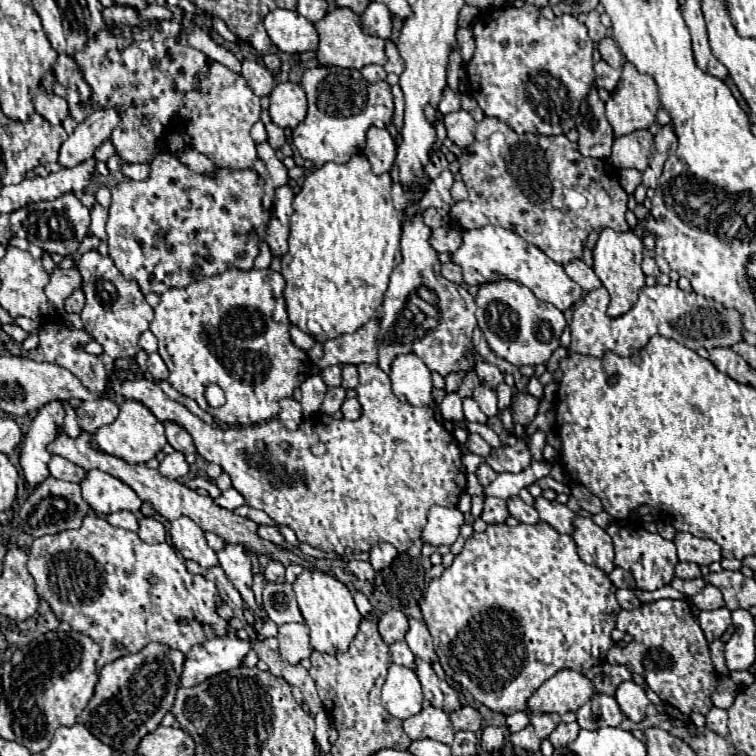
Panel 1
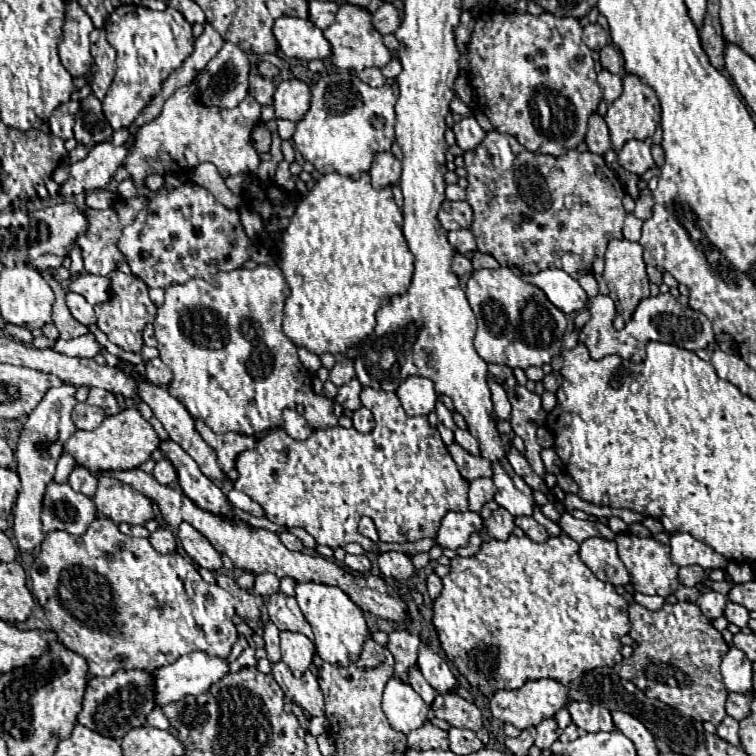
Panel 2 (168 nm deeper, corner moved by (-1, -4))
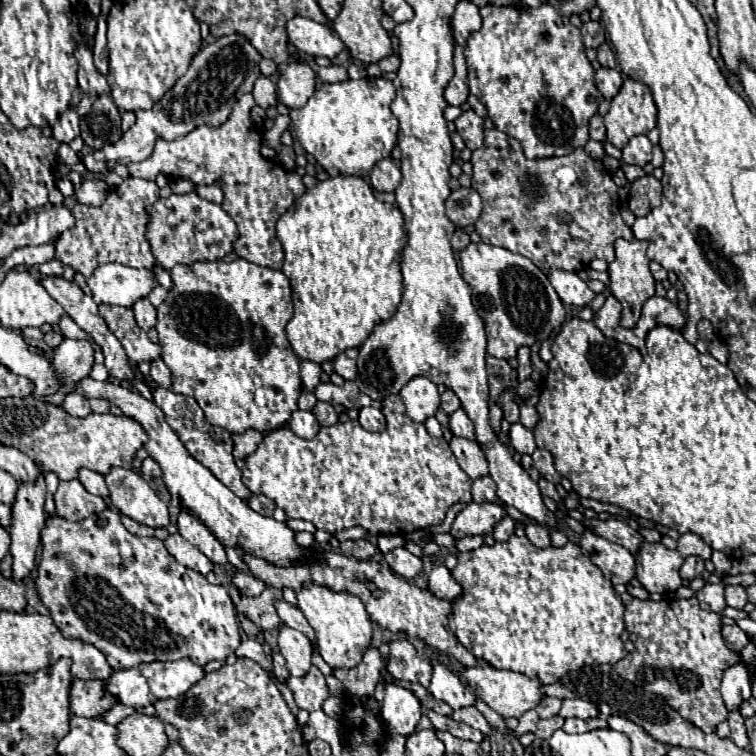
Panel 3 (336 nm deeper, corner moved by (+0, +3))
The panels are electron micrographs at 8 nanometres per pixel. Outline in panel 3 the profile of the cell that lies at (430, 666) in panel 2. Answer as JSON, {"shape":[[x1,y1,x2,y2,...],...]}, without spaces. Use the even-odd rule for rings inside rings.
{"shape":[[442,665,434,667,434,675,432,675,432,683,430,683,428,691,436,699,446,701,452,709,476,705,476,695,468,687,462,685,462,681,456,673,452,673,450,669,446,669]]}

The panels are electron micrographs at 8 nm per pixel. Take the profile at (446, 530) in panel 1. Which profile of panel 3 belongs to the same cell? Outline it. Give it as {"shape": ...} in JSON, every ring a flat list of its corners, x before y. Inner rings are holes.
{"shape":[[468,503,452,523,450,533,456,539,468,535,488,535,502,517,506,517,506,511,500,503]]}

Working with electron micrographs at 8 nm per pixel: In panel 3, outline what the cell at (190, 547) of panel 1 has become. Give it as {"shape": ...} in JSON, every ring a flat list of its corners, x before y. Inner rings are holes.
{"shape":[[180,511,180,515,178,515,178,533,188,543,192,543,196,549,200,549,212,563,218,563,218,565,228,563,222,543,206,529,204,523,200,523,188,511]]}

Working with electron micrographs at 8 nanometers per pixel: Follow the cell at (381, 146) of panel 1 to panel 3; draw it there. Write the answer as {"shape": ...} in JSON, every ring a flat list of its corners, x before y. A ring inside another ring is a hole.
{"shape":[[382,159,376,163,376,167,370,173,370,183,376,191,382,193,392,193,400,185,402,173,400,169,392,163,392,159]]}

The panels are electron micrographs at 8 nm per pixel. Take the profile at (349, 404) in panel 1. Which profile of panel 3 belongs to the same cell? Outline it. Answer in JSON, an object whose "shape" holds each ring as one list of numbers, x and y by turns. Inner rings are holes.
{"shape":[[362,407,358,421,366,431,374,431,374,433,384,431,384,427,386,427,384,413,378,407]]}

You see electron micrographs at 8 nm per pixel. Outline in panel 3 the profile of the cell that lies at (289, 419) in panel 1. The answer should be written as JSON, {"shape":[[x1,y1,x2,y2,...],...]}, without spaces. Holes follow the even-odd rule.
{"shape":[[294,411,292,413,292,421,290,421,290,429,302,437,302,439,314,439,320,431,320,423,314,417,312,411]]}

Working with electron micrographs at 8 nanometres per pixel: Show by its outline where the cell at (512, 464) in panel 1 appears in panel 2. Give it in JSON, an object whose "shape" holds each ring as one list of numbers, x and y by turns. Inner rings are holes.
{"shape":[[453,442,449,446,449,454,453,456,461,476,465,480,475,480,475,478,491,478,493,476,493,466,487,458,481,458,481,456,471,456,469,452,465,452,461,446,457,446,457,442]]}

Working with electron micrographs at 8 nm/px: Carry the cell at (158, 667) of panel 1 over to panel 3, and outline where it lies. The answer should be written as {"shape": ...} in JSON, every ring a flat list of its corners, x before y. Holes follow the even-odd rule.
{"shape":[[74,679,70,687,70,713,80,717,98,717,108,711,116,699,104,691,106,681]]}

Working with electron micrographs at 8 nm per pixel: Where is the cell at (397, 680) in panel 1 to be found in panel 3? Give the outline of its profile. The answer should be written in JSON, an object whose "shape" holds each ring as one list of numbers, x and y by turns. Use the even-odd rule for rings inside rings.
{"shape":[[386,685,380,715,386,731,398,735,410,735,422,717,422,709,414,693,410,693,400,685]]}

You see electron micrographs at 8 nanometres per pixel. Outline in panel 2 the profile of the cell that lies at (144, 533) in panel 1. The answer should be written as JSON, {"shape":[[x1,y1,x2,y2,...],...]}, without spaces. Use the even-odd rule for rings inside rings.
{"shape":[[157,528,155,532,151,532,149,542,151,542,151,546,153,546,157,552,161,552,161,554,177,552,177,540,175,540,173,532,169,532,167,528]]}

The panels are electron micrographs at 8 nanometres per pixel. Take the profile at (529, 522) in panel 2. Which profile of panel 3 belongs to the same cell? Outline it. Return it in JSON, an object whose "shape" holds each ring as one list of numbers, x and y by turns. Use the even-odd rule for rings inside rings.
{"shape":[[528,523,526,525,526,537,530,539,532,545,536,547,548,547,550,545,550,531,544,527,544,525,538,525,538,523]]}

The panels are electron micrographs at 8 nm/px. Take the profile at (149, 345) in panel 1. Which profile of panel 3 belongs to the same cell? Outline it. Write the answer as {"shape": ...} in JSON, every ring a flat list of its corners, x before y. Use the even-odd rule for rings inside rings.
{"shape":[[138,299,134,305,132,305,132,311,134,311,134,319,136,323,148,331,156,325,156,309,154,305,148,301,148,299]]}

